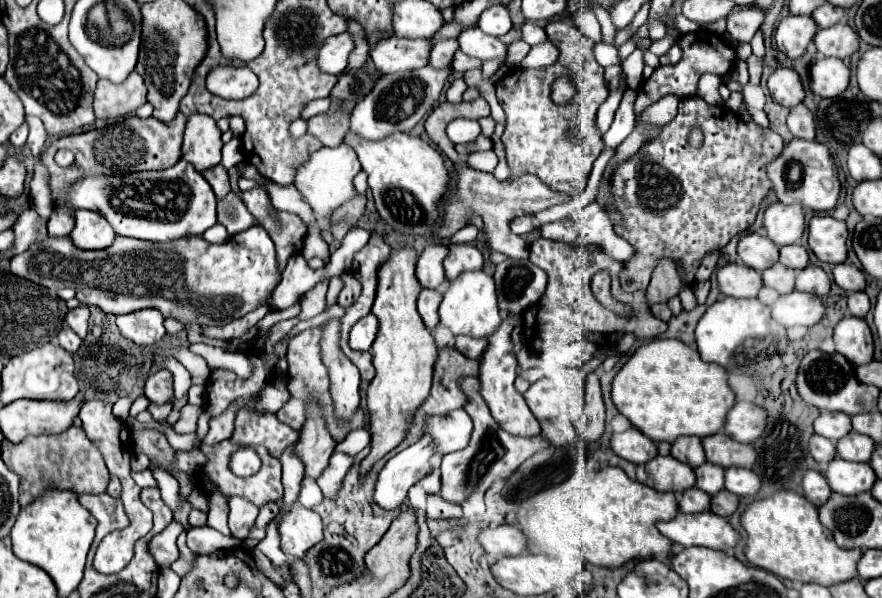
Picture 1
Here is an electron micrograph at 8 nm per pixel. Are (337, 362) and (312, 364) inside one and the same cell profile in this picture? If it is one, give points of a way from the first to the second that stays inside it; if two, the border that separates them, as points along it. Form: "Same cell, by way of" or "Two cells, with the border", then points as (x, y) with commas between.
Two cells, with the border (323, 326), (323, 336), (320, 342), (321, 353), (323, 353), (324, 364), (327, 365), (330, 392), (337, 419), (349, 419), (359, 406)

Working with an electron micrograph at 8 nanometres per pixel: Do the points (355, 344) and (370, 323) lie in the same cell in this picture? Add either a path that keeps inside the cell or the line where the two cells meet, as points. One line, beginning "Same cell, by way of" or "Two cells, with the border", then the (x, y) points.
Same cell, by way of (369, 338)

